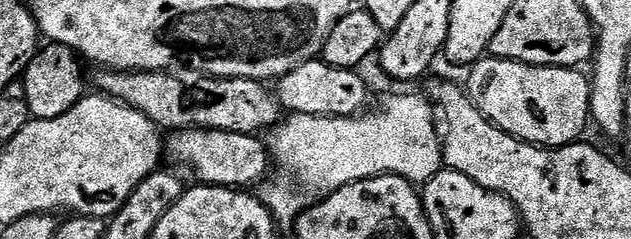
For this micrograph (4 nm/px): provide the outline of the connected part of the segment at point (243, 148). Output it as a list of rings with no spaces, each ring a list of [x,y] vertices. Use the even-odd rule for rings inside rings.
[[[189,128],[183,132],[171,132],[164,140],[164,156],[174,164],[183,164],[194,171],[199,185],[216,188],[246,190],[267,179],[266,171],[272,168],[272,157],[267,145],[257,135],[236,134],[228,130]]]

